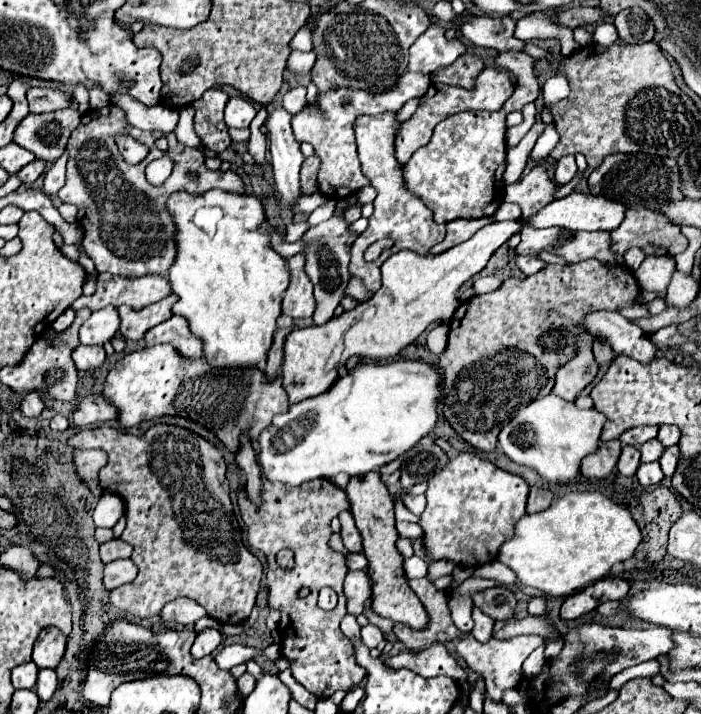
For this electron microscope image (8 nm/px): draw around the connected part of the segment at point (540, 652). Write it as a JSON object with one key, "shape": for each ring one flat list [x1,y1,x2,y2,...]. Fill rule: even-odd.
{"shape":[[545,643,534,650,524,661,522,671,526,677,533,679,541,673,543,666,547,662,544,656,544,648]]}

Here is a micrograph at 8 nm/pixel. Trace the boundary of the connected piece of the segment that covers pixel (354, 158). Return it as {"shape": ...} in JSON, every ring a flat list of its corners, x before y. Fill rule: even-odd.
{"shape":[[404,72,400,82,390,92,372,96,362,90,338,88,338,90,318,96,316,104,304,106,304,110,298,116,292,116,294,138,298,142,310,142,314,146,316,156,320,156,320,160,322,160,320,172,318,172,318,186,326,198,332,198,332,200,348,198,354,192,358,192,362,186,368,184,366,176,360,170,360,162,358,162,356,138,354,138,354,130,352,130,354,118,360,114,380,114,386,110,398,112,406,100,410,100,414,96,422,96,428,88,430,88,428,76]]}

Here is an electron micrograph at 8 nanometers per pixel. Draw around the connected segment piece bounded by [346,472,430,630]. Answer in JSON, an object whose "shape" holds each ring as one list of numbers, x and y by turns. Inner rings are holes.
{"shape":[[368,472,362,478,350,478,346,492,350,500,350,510,356,520,356,528,362,534,364,556,368,560,366,572,372,580,372,610,378,616,388,618,392,622,406,624,412,630,424,630,430,624,430,616,422,606,422,602,418,600,418,596,408,586,408,578,404,574,404,566,402,566,404,558,396,548,398,532,394,526,394,502,388,488,380,480,378,472]]}

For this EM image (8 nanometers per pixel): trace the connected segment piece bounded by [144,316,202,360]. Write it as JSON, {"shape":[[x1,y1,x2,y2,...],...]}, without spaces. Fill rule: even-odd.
{"shape":[[172,316,170,320,150,328,144,334,144,342,146,342,146,346,152,346,152,344,172,344,176,348,176,352,182,358,186,358,186,360,202,358,202,344,200,344,200,340,190,332,186,320,182,320,180,316]]}

